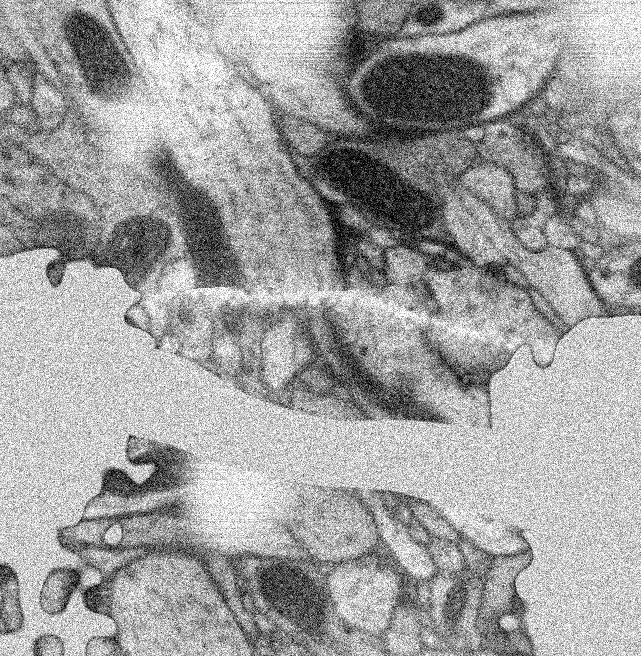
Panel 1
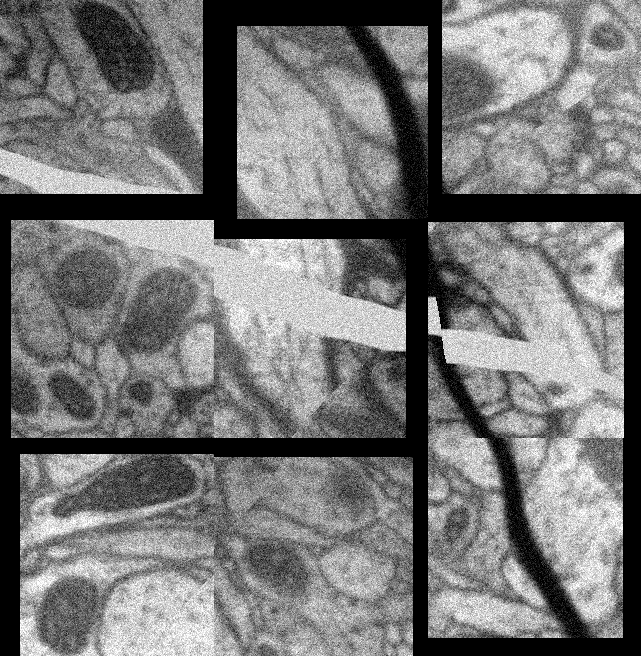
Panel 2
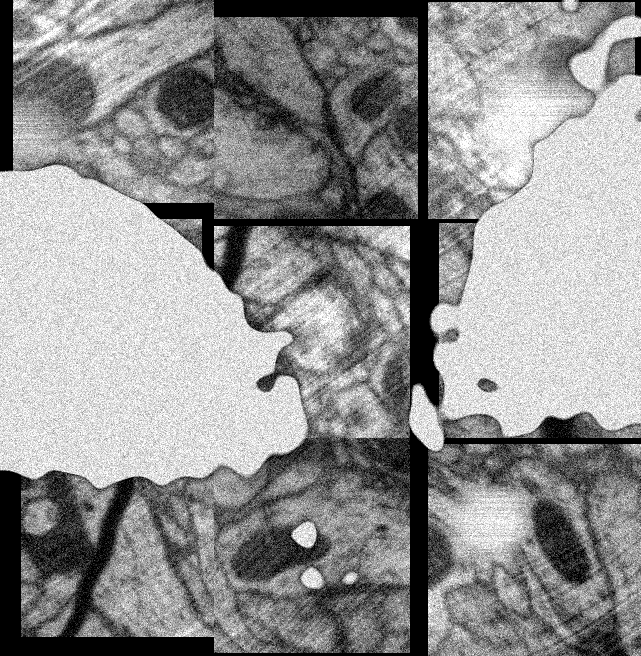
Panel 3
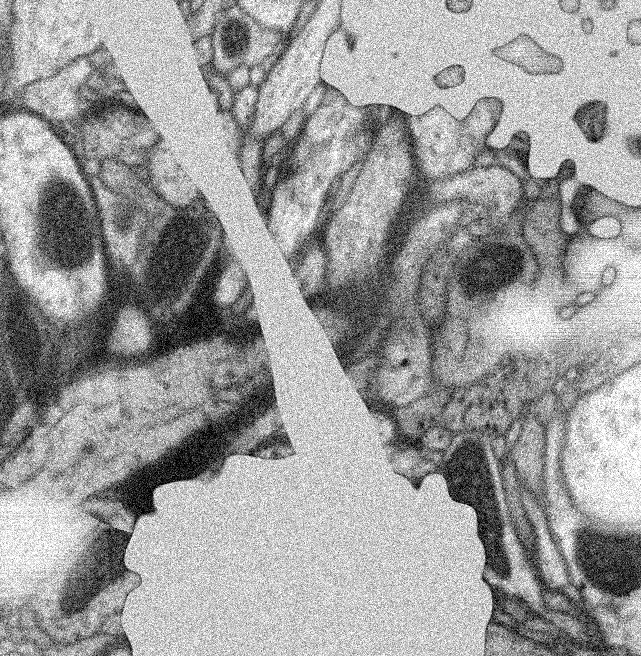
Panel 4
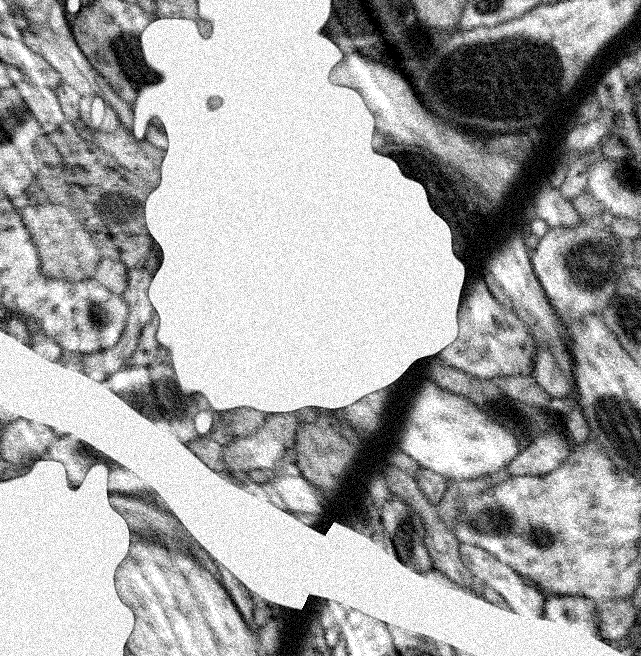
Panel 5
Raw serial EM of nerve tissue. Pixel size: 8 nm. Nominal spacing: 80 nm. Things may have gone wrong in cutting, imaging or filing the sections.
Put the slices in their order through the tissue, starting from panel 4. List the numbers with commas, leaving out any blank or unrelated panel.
4, 2, 1, 5, 3

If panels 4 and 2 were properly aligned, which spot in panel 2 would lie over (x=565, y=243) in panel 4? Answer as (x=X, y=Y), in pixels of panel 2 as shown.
(x=365, y=554)

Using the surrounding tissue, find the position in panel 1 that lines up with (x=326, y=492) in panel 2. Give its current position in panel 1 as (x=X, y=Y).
(x=336, y=507)

